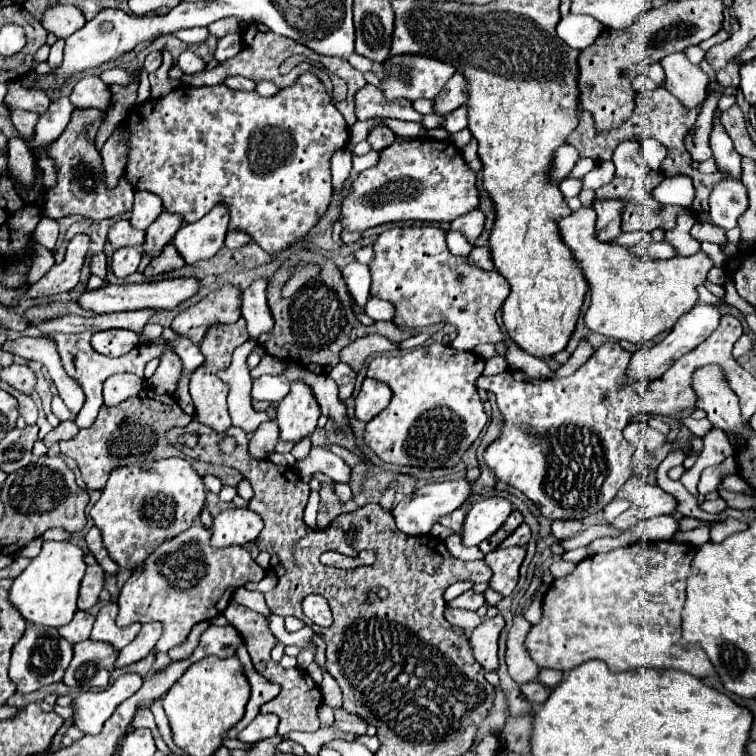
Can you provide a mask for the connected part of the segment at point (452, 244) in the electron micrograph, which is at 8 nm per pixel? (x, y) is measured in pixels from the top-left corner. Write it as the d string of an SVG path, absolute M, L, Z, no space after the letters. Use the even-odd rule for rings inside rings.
M455 231L447 233L447 247L451 249L451 253L457 253L457 255L469 255L473 249L473 245L467 241L467 237L463 237L463 233L455 233Z

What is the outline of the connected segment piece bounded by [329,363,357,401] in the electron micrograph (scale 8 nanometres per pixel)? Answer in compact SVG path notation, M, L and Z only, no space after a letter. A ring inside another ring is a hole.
M339 363L331 373L329 377L337 383L339 387L339 399L345 401L347 397L351 397L353 393L353 387L355 387L355 379L357 379L357 373L347 365L347 363Z

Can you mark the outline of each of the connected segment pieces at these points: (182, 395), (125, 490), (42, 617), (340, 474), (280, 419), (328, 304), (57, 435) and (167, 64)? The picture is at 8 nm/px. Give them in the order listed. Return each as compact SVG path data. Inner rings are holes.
M183 379L183 381L181 381L179 391L177 391L177 401L179 401L179 405L183 407L183 411L185 411L187 415L193 415L195 411L193 411L193 401L191 401L191 395L189 395L189 389L187 389L187 383L189 383L189 379Z
M181 457L157 459L147 465L125 465L111 471L91 517L103 533L111 559L121 567L137 569L163 541L179 535L199 517L205 505L205 485L191 463Z
M43 541L41 553L31 559L29 567L13 581L9 599L27 621L49 627L67 625L77 611L79 587L85 569L85 551L79 545L71 541Z
M313 447L305 461L297 461L295 469L299 471L301 477L309 477L309 473L321 471L333 481L343 481L343 483L351 481L351 469L347 467L347 463L321 447Z
M293 381L289 395L277 407L277 425L283 441L297 443L313 433L319 419L319 403L305 381Z
M307 251L291 254L290 258L275 271L275 275L269 279L269 285L267 285L267 301L275 317L275 327L269 333L263 333L259 337L259 345L263 345L267 353L273 357L305 365L307 369L313 369L323 375L327 375L339 363L339 351L345 345L353 343L357 337L379 333L393 343L401 343L409 337L393 321L379 321L369 327L357 321L351 309L351 295L347 291L341 271L335 267L333 261ZM299 260L319 265L319 275L313 277L313 281L307 281L291 297L283 297L281 295L283 285L291 277L293 267Z
M63 421L58 425L58 427L55 427L47 434L47 436L43 439L43 442L46 447L49 448L61 440L69 440L73 438L78 432L79 427L74 421Z
M162 50L162 63L159 69L150 73L148 78L150 81L151 99L161 99L165 95L169 95L173 89L181 86L180 80L169 78L169 69L173 67L173 57L168 50Z

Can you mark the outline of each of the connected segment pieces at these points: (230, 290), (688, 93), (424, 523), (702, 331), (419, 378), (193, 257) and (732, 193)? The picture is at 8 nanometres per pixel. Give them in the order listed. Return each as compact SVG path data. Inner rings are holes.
M221 287L201 299L197 305L181 311L171 327L179 337L191 343L201 343L205 331L213 323L233 323L241 317L241 291L235 287Z
M685 53L667 55L661 65L667 73L665 89L675 93L675 97L679 97L685 107L695 107L705 99L709 77L699 65L693 65Z
M459 479L459 481L441 481L441 483L427 483L419 489L415 489L411 495L407 495L393 511L397 527L407 533L407 535L429 535L431 527L435 523L439 523L441 517L453 513L457 507L461 507L461 503L469 497L469 481L467 479Z
M697 303L691 311L687 311L671 329L671 333L657 345L641 349L633 355L631 365L627 369L627 377L629 381L653 381L657 377L661 377L673 361L677 361L679 357L683 357L685 353L689 353L691 349L695 349L699 343L703 343L717 327L721 321L723 313L721 313L721 303Z
M431 343L417 349L409 349L401 355L375 357L367 367L367 377L379 379L393 389L393 399L385 411L373 417L365 429L367 445L387 463L417 465L417 467L453 467L461 461L463 453L479 437L487 423L483 403L477 393L477 379L483 375L485 359L473 351L457 351L451 345Z
M215 205L205 217L195 223L185 223L173 237L173 245L185 263L197 263L213 257L225 241L229 231L229 213L225 205Z
M727 177L723 185L715 185L711 197L709 197L709 217L711 221L729 231L737 227L737 219L747 209L747 189L741 185L741 181Z

